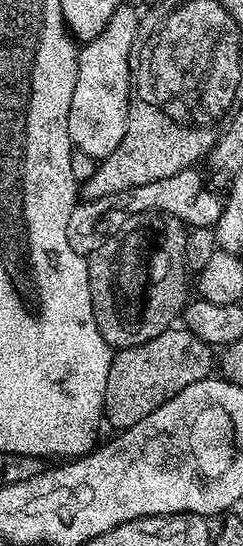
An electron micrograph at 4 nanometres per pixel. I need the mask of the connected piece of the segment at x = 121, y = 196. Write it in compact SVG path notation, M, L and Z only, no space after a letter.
M191 167L176 175L168 175L168 179L156 179L156 183L144 183L140 187L130 189L127 193L109 193L103 197L92 197L75 204L72 215L68 219L68 243L72 251L89 255L94 248L115 232L120 225L118 213L121 215L141 215L143 213L160 212L174 216L186 227L208 228L217 226L222 214L223 198L217 197L202 182L197 168Z

